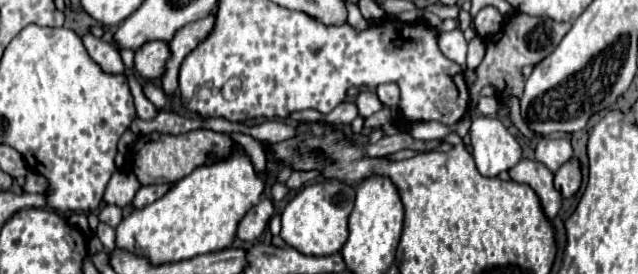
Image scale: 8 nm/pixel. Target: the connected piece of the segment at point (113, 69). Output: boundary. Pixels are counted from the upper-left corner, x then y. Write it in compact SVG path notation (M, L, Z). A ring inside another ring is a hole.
M87 33L87 35L83 37L83 45L85 45L89 57L91 57L105 73L111 73L111 75L125 73L121 55L119 55L119 51L117 51L111 43L105 43L105 41L93 37L91 33Z

